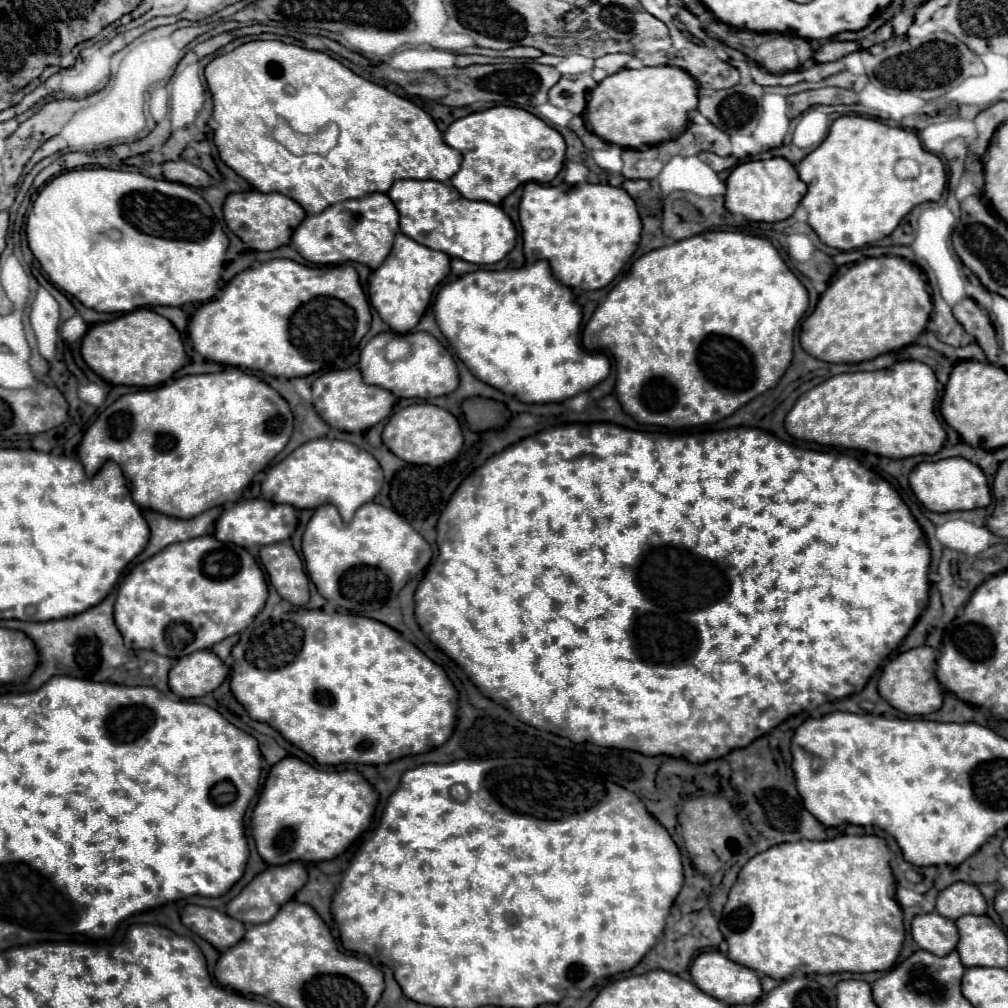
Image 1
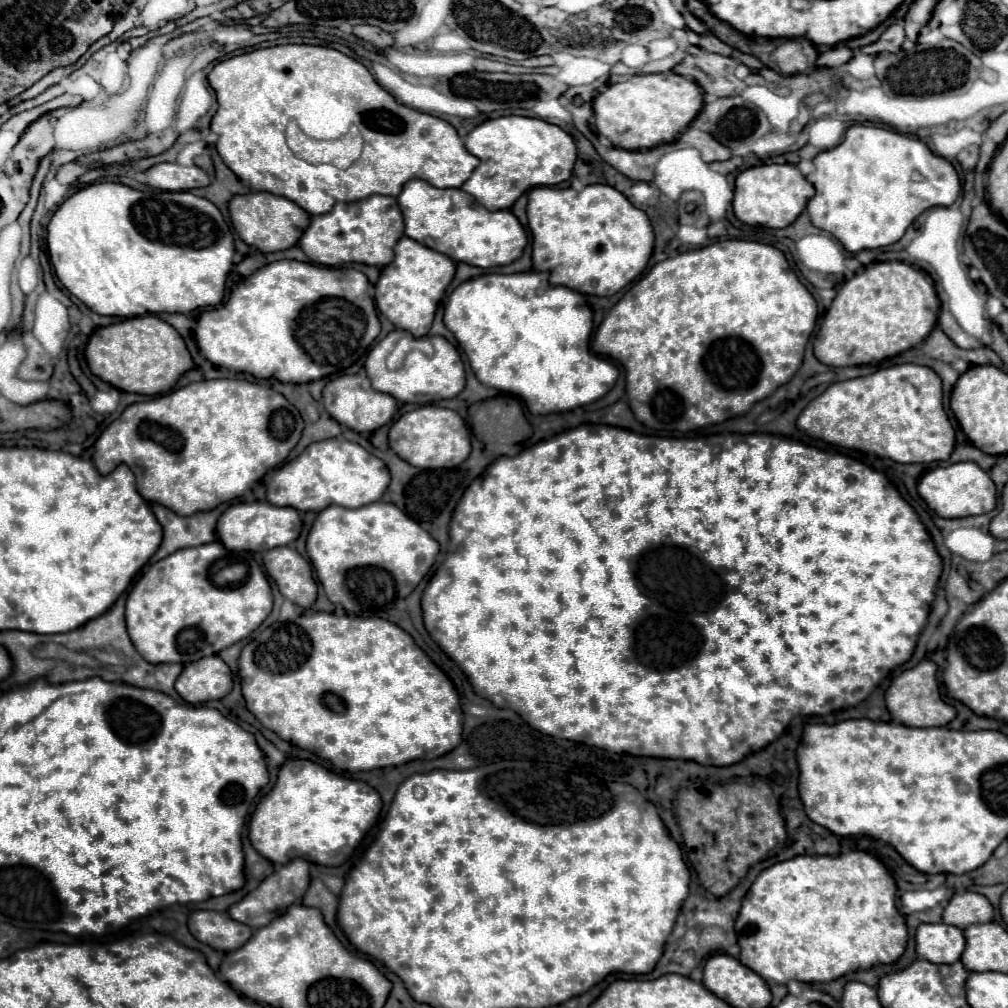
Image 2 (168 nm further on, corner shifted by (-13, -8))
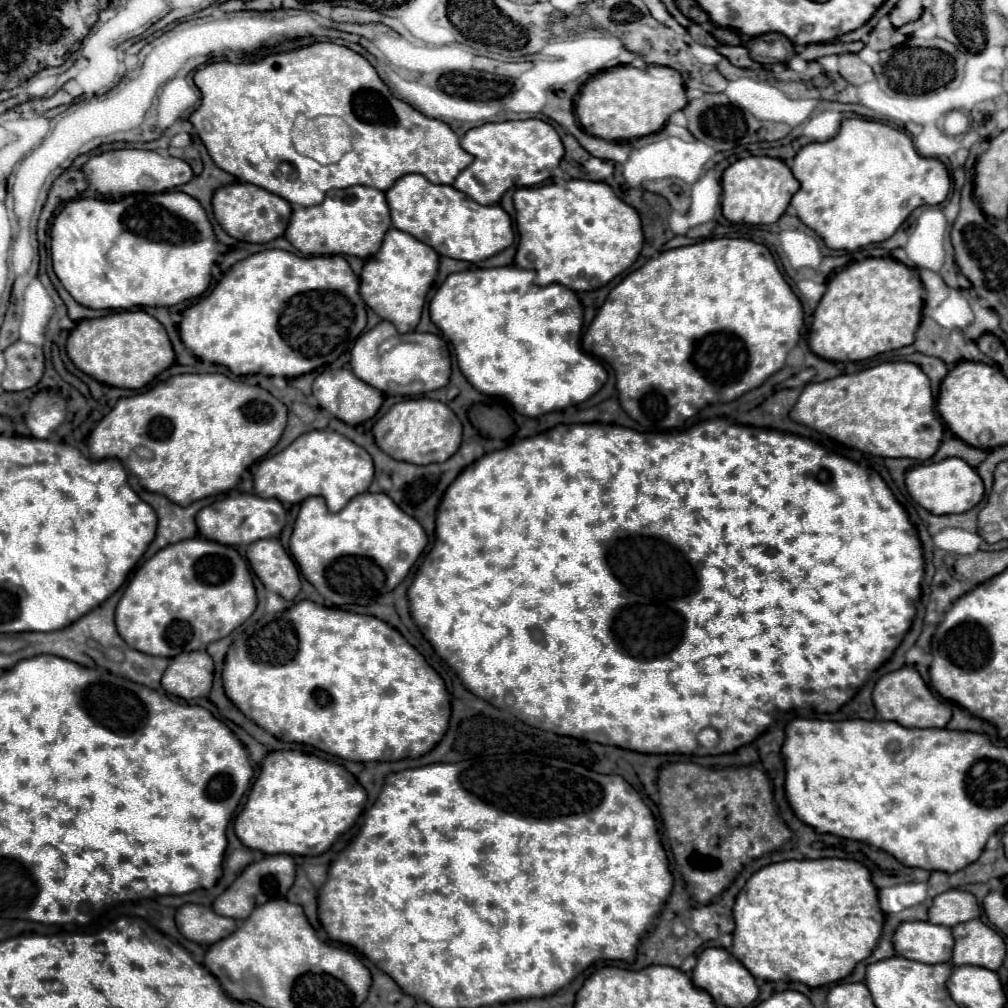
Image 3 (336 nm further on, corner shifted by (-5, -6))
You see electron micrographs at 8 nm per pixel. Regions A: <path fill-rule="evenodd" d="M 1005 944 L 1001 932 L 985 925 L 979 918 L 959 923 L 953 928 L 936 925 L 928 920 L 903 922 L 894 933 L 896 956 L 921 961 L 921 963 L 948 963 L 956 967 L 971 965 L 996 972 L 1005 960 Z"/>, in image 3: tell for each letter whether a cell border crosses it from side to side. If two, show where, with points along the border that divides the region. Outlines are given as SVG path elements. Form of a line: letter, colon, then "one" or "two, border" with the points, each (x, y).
A: two, border (952, 928), (953, 946), (952, 963)

